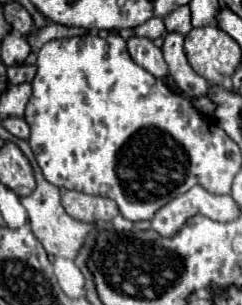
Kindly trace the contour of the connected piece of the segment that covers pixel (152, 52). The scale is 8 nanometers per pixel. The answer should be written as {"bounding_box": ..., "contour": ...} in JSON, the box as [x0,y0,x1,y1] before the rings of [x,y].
{"bounding_box":[127,36,169,80],"contour":[[[131,36],[127,40],[127,50],[129,50],[131,58],[141,68],[145,68],[147,72],[151,72],[155,78],[165,80],[169,76],[169,70],[167,70],[167,62],[163,58],[163,52],[161,52],[161,48],[157,48],[153,44],[153,40],[139,38],[139,36]]]}

